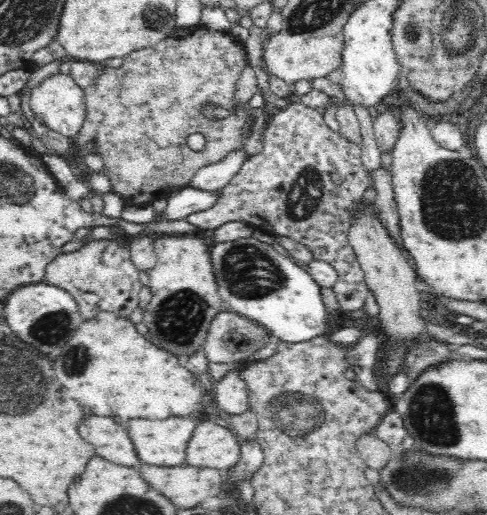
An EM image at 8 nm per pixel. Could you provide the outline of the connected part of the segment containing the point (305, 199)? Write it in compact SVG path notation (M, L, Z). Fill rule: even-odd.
M292 100L287 108L268 114L262 138L262 152L241 164L231 182L219 191L219 198L214 205L203 212L193 212L183 219L196 227L211 230L223 226L225 222L244 222L275 237L287 237L301 242L313 253L341 250L353 252L349 243L343 244L341 240L345 240L353 212L363 199L363 192L370 186L368 171L363 167L362 148L343 134L329 129L322 114L296 100Z

